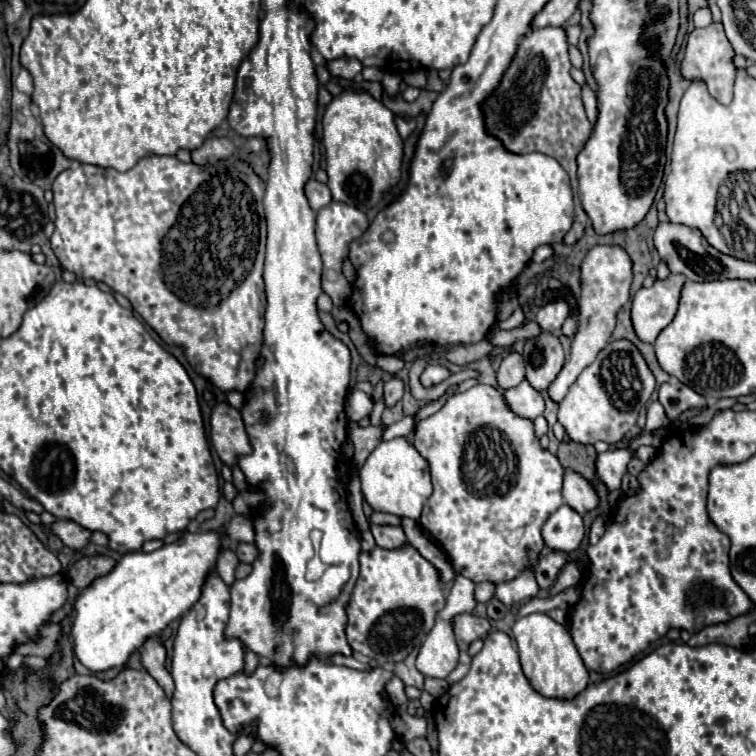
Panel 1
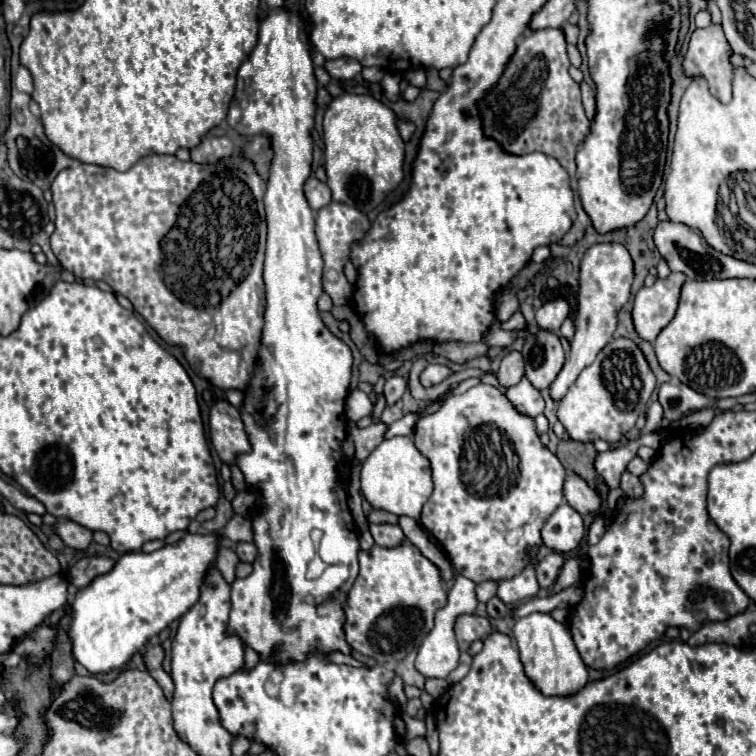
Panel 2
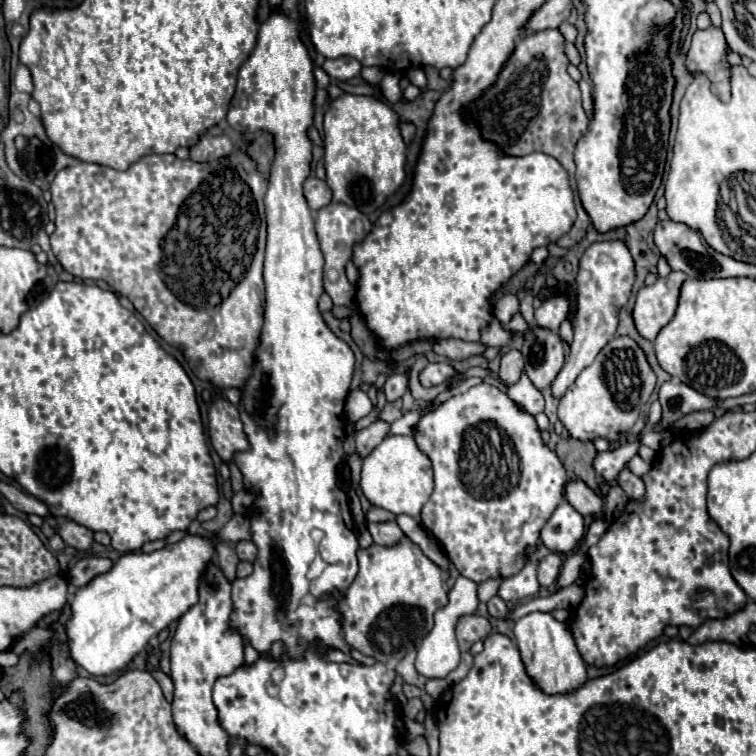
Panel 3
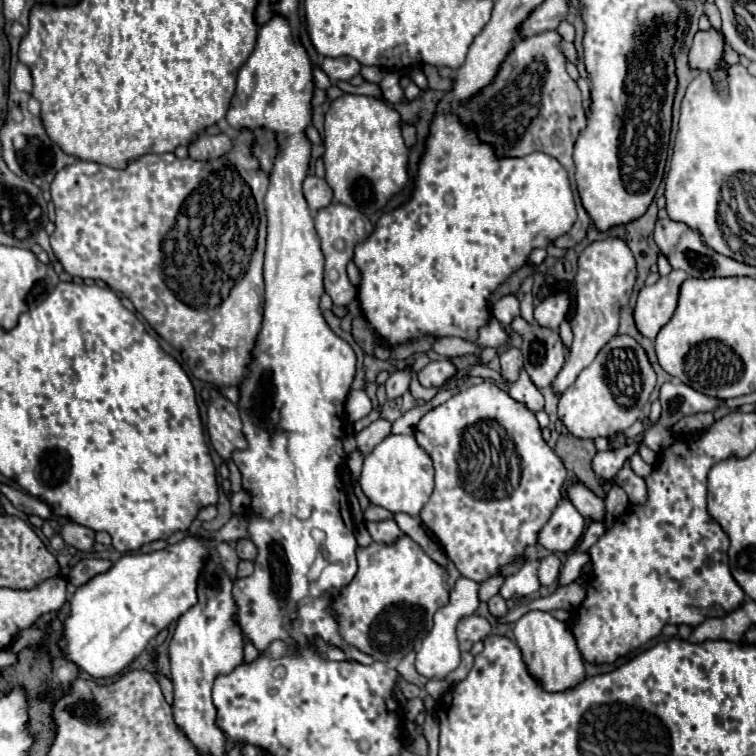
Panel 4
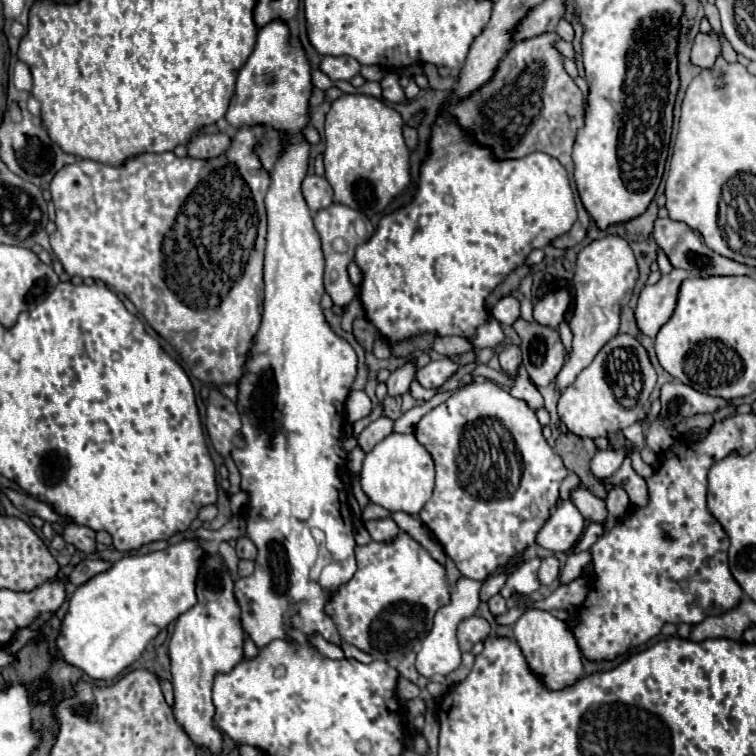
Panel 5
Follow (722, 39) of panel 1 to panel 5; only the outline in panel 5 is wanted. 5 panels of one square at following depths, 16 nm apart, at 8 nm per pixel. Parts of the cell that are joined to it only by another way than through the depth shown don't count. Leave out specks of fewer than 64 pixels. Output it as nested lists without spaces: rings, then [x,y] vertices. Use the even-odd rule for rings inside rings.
[[[698,34],[694,38],[694,46],[692,46],[692,62],[708,68],[708,64],[712,64],[712,60],[716,60],[716,56],[720,54],[720,40],[718,36],[712,34]]]

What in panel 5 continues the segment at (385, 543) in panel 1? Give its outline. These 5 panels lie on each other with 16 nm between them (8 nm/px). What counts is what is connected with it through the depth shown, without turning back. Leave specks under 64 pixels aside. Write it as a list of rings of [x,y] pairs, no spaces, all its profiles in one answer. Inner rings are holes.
[[[392,518],[366,520],[364,526],[366,526],[368,534],[372,536],[372,540],[376,540],[376,542],[388,542],[388,540],[392,540],[400,532],[400,528],[396,526],[396,522]]]

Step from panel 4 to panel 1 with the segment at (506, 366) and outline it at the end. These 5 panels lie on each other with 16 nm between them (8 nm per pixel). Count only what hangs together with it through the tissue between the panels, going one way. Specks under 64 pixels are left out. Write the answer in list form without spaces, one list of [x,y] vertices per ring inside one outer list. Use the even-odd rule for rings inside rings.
[[[512,350],[512,352],[502,360],[502,364],[500,364],[498,372],[496,372],[498,386],[504,388],[504,390],[514,388],[516,384],[520,384],[520,380],[522,380],[524,376],[526,376],[526,372],[524,372],[524,358],[522,358],[518,352]]]

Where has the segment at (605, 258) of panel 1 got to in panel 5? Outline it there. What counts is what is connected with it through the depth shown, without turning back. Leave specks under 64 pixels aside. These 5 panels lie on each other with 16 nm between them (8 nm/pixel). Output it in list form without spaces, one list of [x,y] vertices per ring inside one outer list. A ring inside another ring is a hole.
[[[608,234],[600,240],[592,240],[584,246],[576,256],[576,272],[574,272],[574,288],[576,288],[576,308],[570,318],[570,330],[574,334],[572,354],[568,356],[564,368],[560,370],[556,384],[566,388],[572,380],[594,360],[600,348],[618,334],[620,328],[620,312],[630,302],[634,286],[638,280],[638,262],[630,248],[630,244],[618,236]]]

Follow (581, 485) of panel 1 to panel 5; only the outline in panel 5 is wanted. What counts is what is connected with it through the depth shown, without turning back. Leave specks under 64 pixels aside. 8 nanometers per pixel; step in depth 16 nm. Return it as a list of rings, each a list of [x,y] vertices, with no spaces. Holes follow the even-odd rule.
[[[580,488],[580,492],[572,492],[572,500],[574,504],[578,506],[580,514],[590,520],[590,522],[606,522],[606,516],[608,516],[608,510],[606,510],[606,504],[604,500],[596,498],[590,490],[586,488]]]

